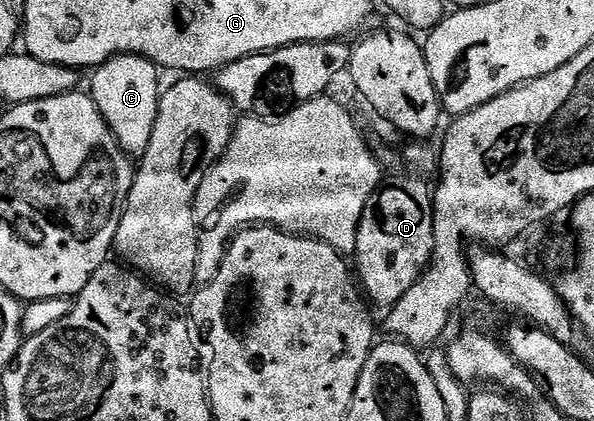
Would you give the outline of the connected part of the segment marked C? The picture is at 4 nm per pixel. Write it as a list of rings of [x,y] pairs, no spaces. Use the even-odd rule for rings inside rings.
[[[114,56],[106,64],[99,65],[92,73],[93,88],[91,95],[99,114],[115,134],[117,145],[130,158],[139,158],[151,146],[151,130],[155,130],[157,107],[161,101],[163,84],[157,81],[157,65],[146,60],[144,56]]]

